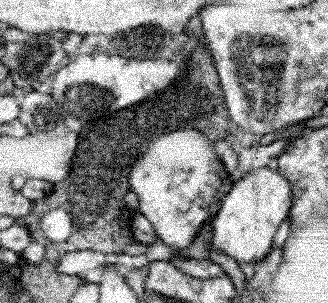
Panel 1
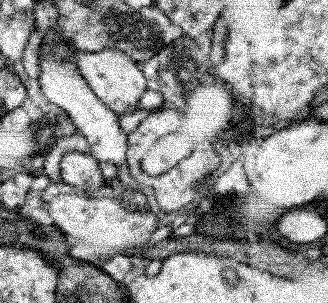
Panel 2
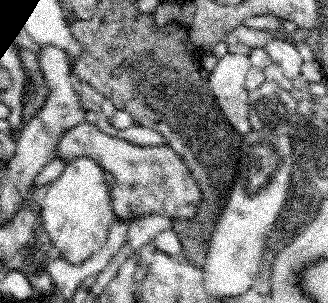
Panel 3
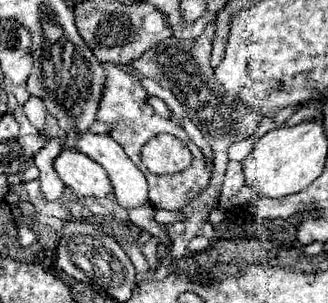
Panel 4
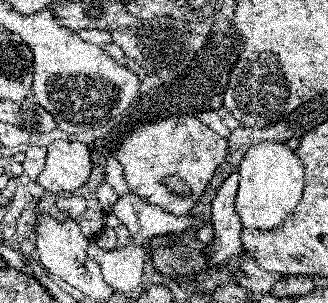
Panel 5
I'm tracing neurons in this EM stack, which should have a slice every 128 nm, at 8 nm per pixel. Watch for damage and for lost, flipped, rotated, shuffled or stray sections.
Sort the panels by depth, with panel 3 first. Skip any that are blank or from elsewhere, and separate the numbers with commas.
3, 1, 5, 4, 2

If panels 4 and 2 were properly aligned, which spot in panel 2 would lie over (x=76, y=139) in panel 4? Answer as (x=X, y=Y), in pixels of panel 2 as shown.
(x=82, y=139)

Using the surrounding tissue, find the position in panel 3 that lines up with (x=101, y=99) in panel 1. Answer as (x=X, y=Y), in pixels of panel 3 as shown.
(x=259, y=166)

